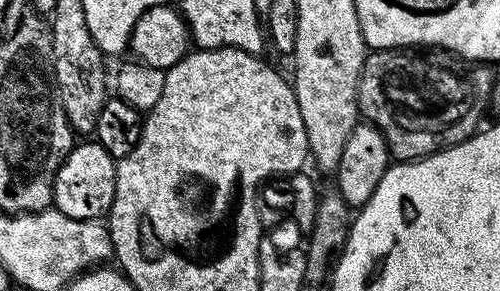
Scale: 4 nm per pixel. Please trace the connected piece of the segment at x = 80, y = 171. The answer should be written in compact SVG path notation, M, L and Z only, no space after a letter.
M97 140L79 141L54 174L53 209L81 222L101 219L114 203L117 171L116 159Z

